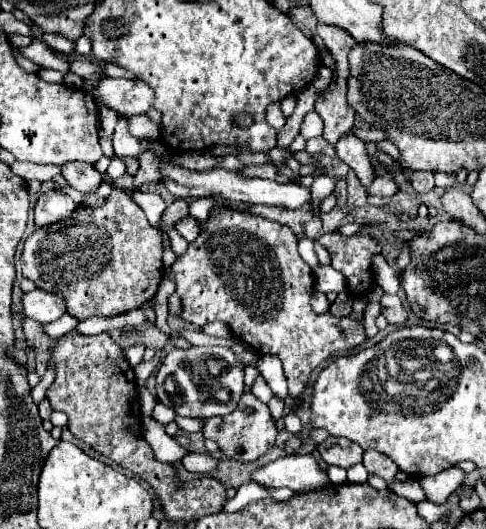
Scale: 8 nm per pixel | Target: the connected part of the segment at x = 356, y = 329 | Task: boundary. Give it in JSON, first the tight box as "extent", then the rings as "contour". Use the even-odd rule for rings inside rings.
{"extent":[166,212,368,396],"contour":[[[216,212],[210,216],[200,236],[188,244],[184,258],[178,258],[166,276],[174,280],[176,294],[182,300],[182,318],[198,328],[222,320],[230,326],[232,334],[258,350],[258,354],[274,354],[282,360],[284,376],[288,380],[288,390],[292,396],[300,396],[308,382],[310,372],[328,356],[340,350],[350,350],[366,340],[364,332],[364,310],[368,300],[358,296],[352,304],[350,316],[334,318],[330,314],[314,314],[310,308],[310,298],[314,292],[314,278],[310,266],[300,258],[296,238],[290,228],[276,224],[272,220],[260,220],[260,216],[246,216],[240,212]]]}

